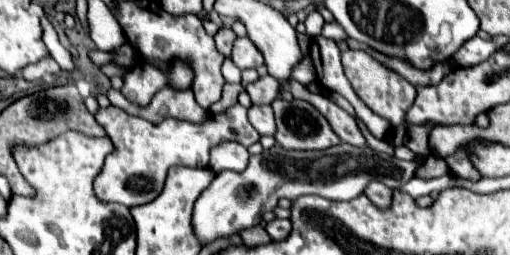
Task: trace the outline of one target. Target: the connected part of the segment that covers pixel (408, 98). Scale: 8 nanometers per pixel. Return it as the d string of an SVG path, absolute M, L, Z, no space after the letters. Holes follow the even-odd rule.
M346 49L342 51L342 63L344 63L344 71L346 71L346 77L350 79L354 91L358 93L358 97L374 111L378 113L380 117L388 119L394 127L396 127L396 135L393 139L394 146L402 146L404 144L404 137L406 129L404 127L404 115L406 111L410 109L410 105L414 103L416 99L416 89L412 83L408 83L402 75L398 75L396 71L380 65L374 57L370 57L368 53L364 51L354 51L354 49ZM348 71L364 71L362 75L350 75Z

